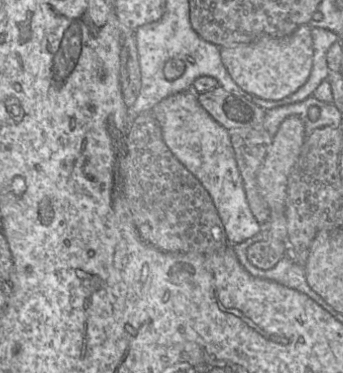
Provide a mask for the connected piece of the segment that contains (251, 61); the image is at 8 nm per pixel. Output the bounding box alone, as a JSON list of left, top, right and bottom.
[221,25,313,100]

